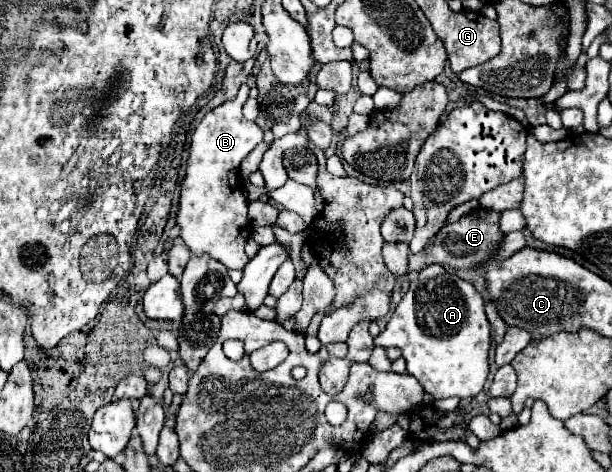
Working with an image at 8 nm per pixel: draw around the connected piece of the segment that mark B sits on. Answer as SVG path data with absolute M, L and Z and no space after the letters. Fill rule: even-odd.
M241 85L235 99L225 101L223 105L211 109L203 117L203 121L197 125L197 129L193 131L189 165L185 171L185 181L181 185L181 199L179 199L179 211L177 211L177 225L181 227L181 237L183 237L185 245L191 249L191 253L193 255L207 253L213 259L221 261L227 269L243 269L249 261L249 257L243 251L243 245L251 235L251 225L249 225L249 217L247 217L249 203L243 193L239 165L263 141L263 129L257 127L253 121L247 121L241 113L241 107L247 97L249 97L249 87Z

